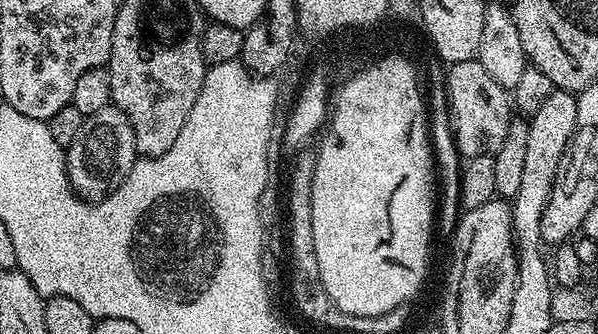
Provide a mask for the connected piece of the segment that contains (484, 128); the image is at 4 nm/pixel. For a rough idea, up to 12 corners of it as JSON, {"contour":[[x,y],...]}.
{"contour":[[479,59],[447,69],[461,157],[495,156],[514,119]]}

